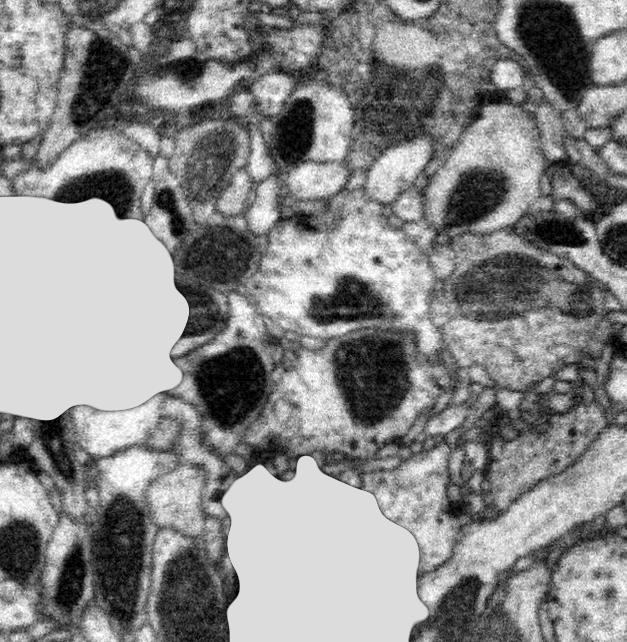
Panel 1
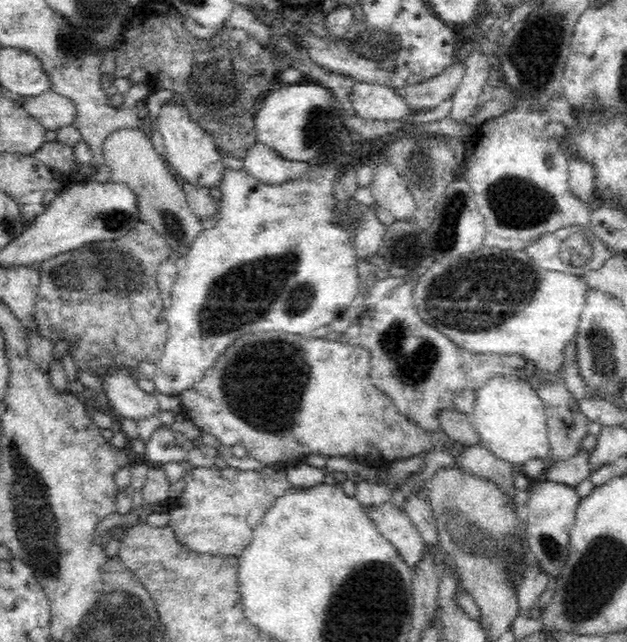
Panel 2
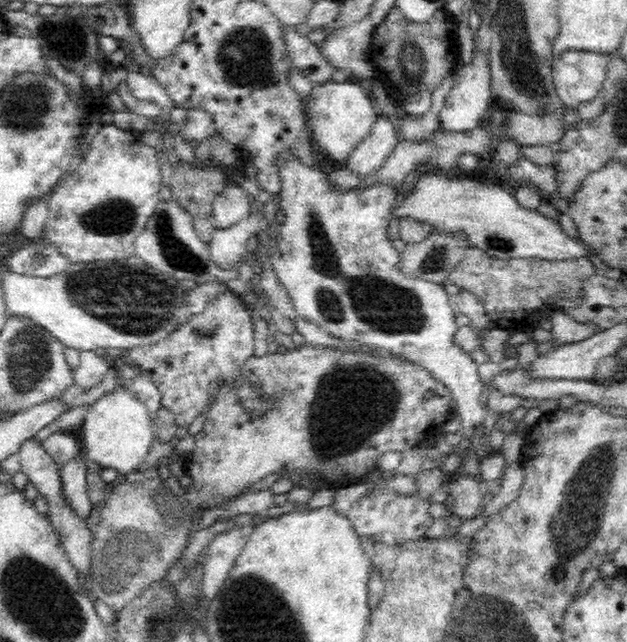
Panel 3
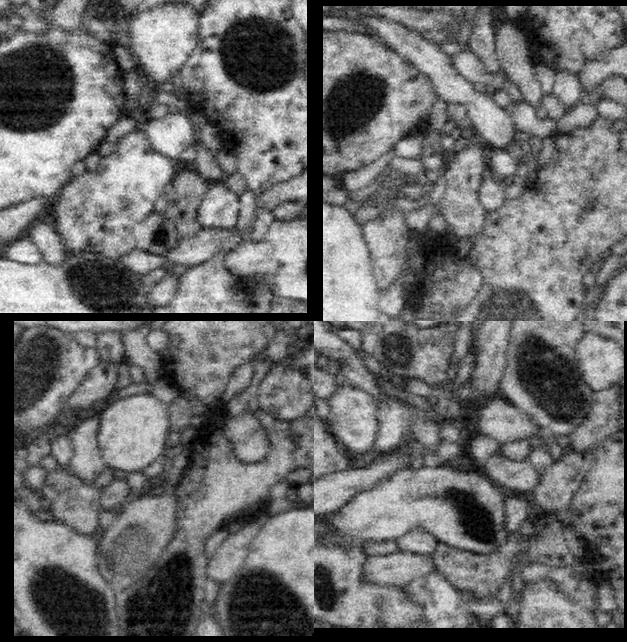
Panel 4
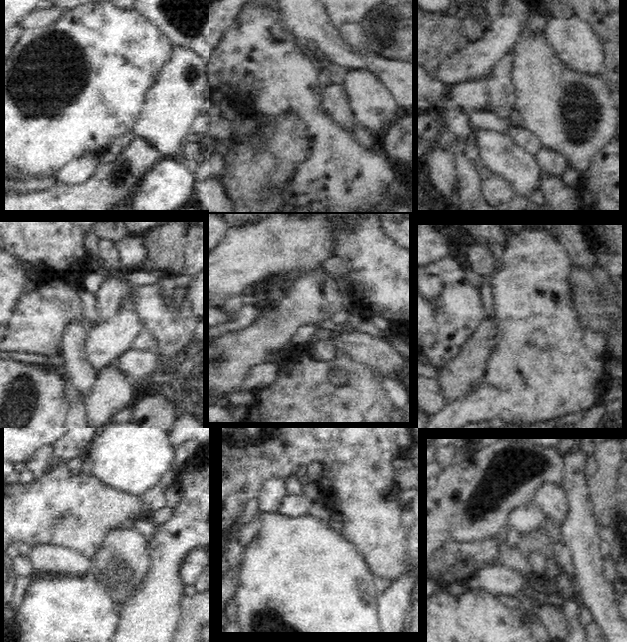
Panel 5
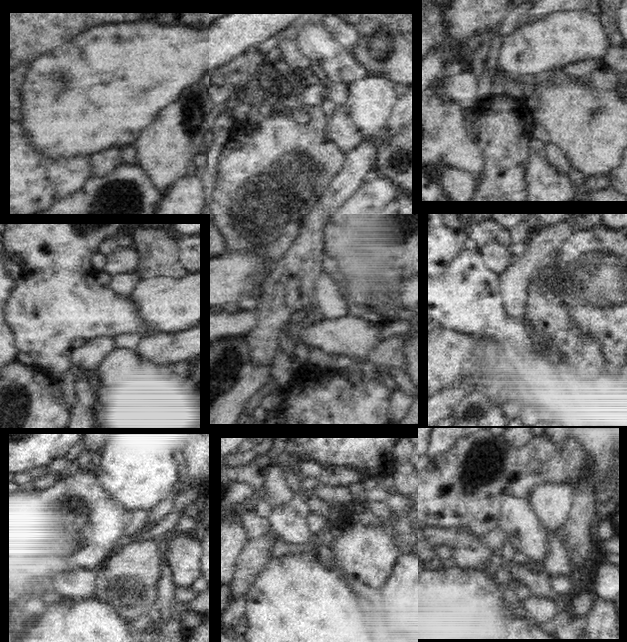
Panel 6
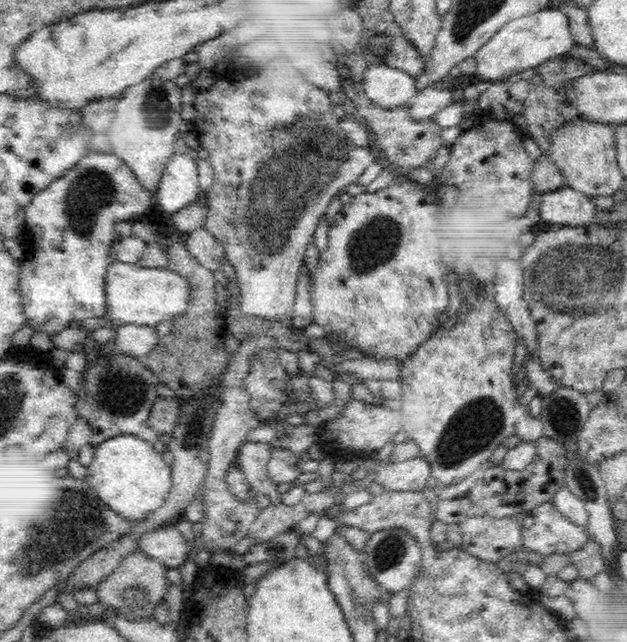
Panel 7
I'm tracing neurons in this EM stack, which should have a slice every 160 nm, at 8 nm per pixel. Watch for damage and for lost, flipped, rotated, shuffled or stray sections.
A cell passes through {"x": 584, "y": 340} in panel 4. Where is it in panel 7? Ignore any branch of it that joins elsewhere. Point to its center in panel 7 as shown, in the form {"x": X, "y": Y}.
{"x": 520, "y": 44}

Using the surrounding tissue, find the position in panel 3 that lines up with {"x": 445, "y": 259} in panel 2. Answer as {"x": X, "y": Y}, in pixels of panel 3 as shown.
{"x": 182, "y": 266}

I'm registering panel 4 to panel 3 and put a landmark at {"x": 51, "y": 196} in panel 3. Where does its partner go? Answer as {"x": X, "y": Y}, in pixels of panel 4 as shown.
{"x": 54, "y": 183}

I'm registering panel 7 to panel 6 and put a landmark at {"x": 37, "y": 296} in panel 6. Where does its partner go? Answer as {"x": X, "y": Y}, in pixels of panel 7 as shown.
{"x": 45, "y": 275}

